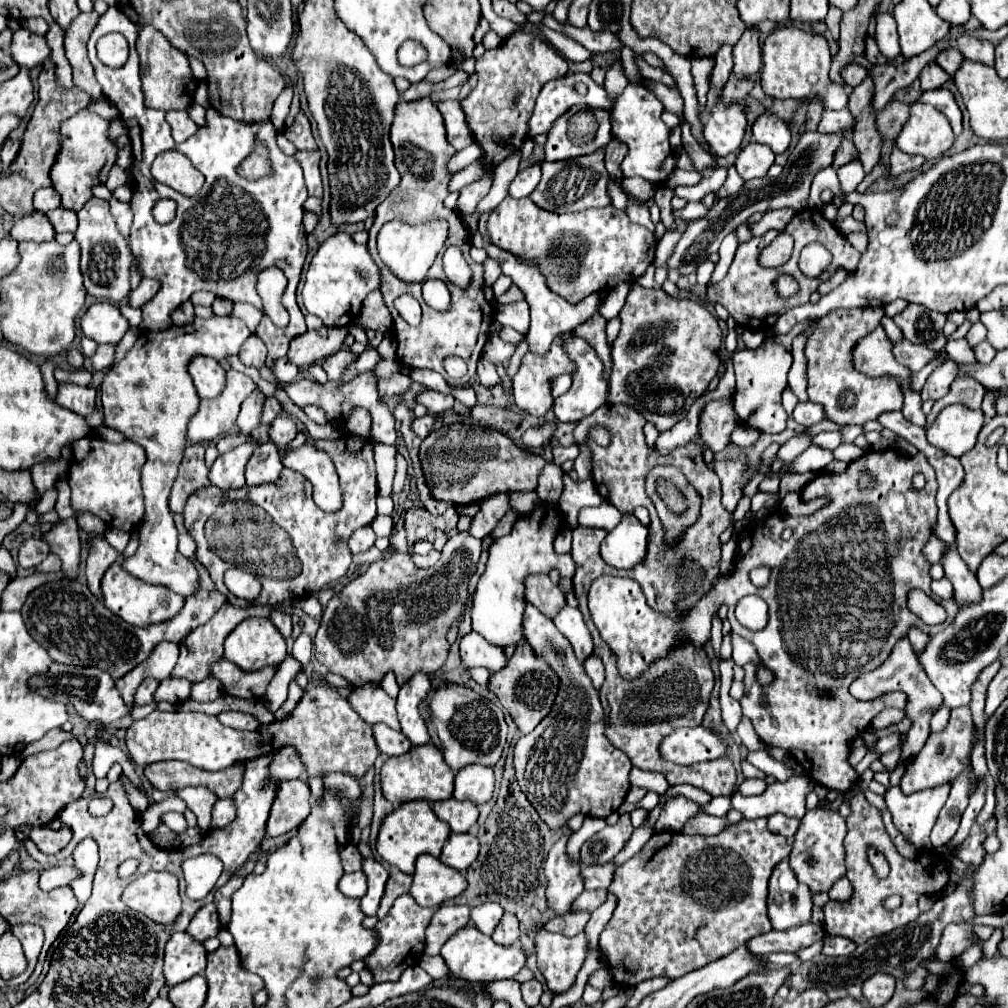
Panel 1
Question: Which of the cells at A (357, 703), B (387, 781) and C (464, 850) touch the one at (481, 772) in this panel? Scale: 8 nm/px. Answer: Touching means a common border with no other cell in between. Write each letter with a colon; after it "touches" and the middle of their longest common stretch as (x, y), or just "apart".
A: apart
B: touches (453, 784)
C: apart

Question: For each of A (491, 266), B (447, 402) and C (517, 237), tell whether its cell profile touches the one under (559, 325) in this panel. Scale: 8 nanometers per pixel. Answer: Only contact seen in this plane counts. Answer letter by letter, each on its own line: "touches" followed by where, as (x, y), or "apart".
A: touches (497, 263)
B: apart
C: touches (542, 275)

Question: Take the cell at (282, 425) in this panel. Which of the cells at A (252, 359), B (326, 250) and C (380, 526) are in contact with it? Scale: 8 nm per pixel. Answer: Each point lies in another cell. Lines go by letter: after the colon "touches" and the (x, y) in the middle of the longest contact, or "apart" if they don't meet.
A: apart
B: apart
C: apart

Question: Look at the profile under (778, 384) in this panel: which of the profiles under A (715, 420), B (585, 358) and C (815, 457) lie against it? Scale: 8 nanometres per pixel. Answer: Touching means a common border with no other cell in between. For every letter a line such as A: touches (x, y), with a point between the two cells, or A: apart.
A: touches (734, 410)
B: apart
C: apart

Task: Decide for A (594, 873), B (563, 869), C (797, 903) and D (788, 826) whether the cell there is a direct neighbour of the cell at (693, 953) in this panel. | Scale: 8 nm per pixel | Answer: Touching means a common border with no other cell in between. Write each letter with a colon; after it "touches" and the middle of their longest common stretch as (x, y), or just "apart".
A: touches (613, 877)
B: apart
C: touches (767, 892)
D: touches (776, 832)

